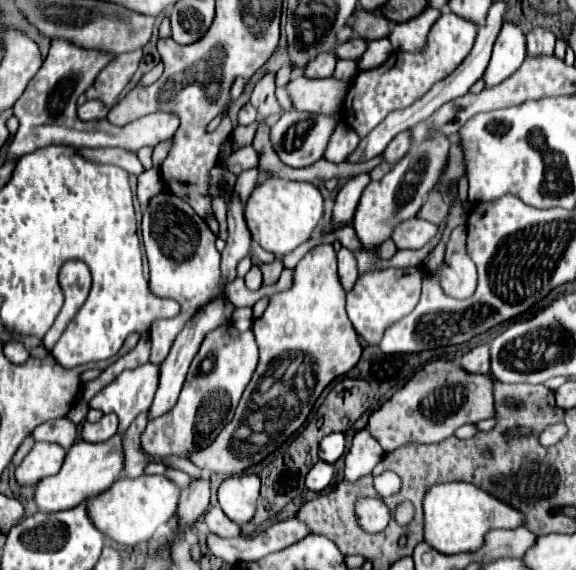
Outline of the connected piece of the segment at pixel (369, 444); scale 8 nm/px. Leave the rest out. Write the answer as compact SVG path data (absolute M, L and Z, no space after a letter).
M366 429L358 431L354 435L352 447L346 455L344 479L348 483L356 483L358 479L370 475L370 471L380 463L382 457L384 457L384 451L382 451L380 443Z

